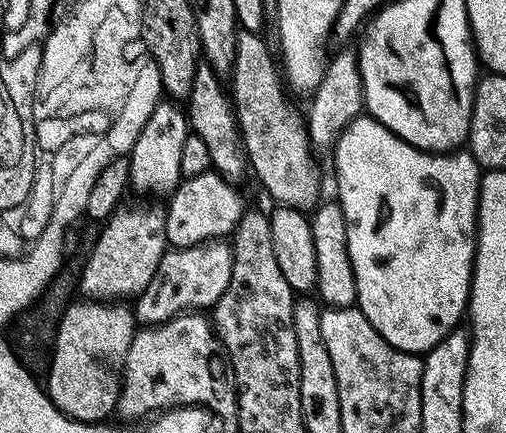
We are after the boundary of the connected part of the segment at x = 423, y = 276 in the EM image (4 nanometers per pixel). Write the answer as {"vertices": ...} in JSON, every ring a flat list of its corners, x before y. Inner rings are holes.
{"vertices":[[359,115,342,130,338,142,332,150,334,156,334,173,338,176,338,194,336,200,344,211,344,219,348,223,348,255,352,259,352,271,356,271,357,308,361,309,368,323,380,331,392,347,405,353,425,355,429,349,436,347,440,339,444,339,459,328,461,319,467,312,470,303,470,281,474,278,474,243,478,232,478,190,480,188,480,166,468,151,451,151,449,153,432,153,425,149,417,149,400,139,388,127,384,127,375,117]]}

